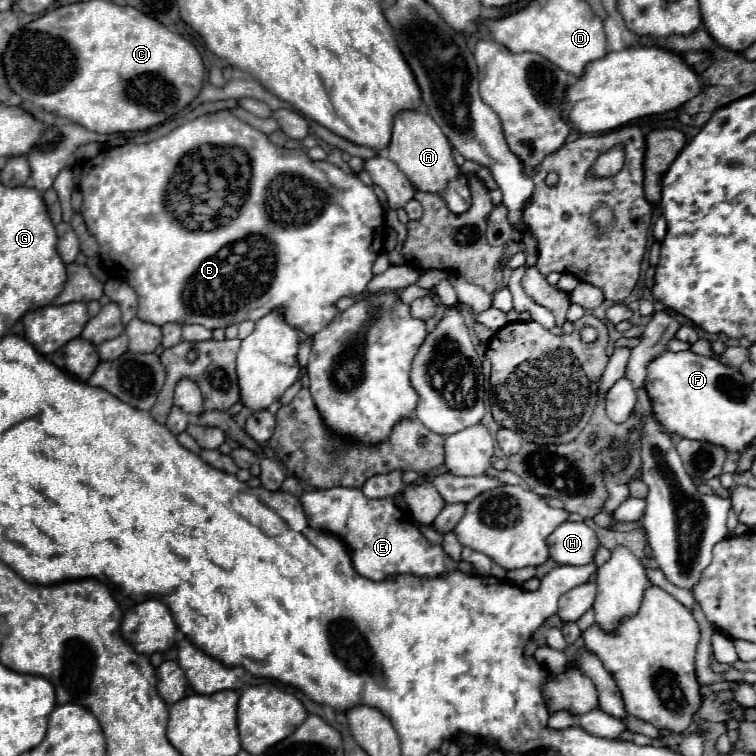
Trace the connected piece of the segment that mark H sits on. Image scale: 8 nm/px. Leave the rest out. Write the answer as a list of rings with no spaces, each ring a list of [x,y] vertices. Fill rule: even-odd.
[[[561,523],[549,537],[549,557],[559,565],[585,565],[599,547],[595,533],[581,523]]]

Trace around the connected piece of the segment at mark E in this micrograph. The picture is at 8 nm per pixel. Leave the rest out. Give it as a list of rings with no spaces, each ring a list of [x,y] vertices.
[[[333,487],[325,491],[305,491],[299,497],[307,521],[315,529],[339,535],[349,551],[353,551],[355,571],[367,579],[381,581],[391,575],[411,573],[419,577],[437,577],[457,569],[457,563],[439,545],[429,545],[419,529],[403,517],[391,497],[369,499],[361,489]]]

